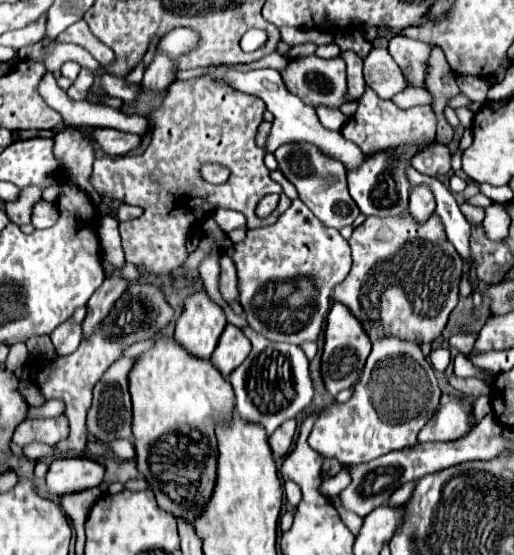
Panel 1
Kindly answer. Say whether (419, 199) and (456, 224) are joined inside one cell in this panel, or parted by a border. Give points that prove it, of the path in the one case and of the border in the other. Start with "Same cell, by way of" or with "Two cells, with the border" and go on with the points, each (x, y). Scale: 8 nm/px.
Two cells, with the border (409, 191), (417, 189), (418, 186), (427, 186), (427, 189), (430, 189), (431, 193), (434, 195), (434, 213)

